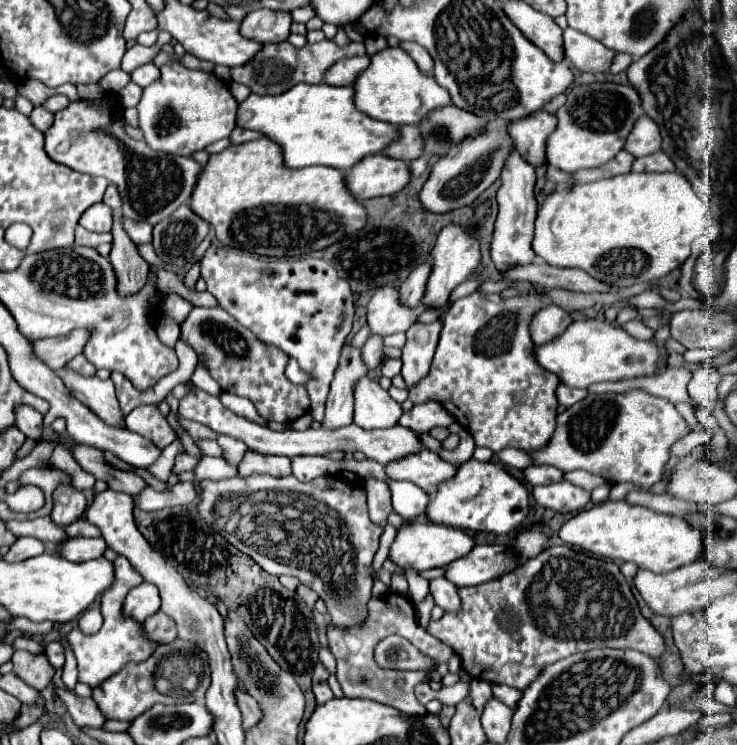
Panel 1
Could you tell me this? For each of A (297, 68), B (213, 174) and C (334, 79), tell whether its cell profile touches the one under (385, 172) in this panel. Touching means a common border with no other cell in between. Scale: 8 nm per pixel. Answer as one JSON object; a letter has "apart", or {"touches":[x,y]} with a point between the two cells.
{"A":"apart","B":{"touches":[350,190]},"C":"apart"}

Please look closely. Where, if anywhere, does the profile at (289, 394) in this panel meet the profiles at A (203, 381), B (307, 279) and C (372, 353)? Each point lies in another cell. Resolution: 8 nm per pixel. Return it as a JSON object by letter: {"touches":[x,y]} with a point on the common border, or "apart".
{"A":{"touches":[211,377]},"B":{"touches":[252,332]},"C":"apart"}

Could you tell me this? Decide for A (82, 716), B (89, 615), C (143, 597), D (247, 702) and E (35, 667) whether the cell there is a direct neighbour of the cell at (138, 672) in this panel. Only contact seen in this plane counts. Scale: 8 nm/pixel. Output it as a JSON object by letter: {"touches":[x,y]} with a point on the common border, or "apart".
{"A":{"touches":[100,708]},"B":"apart","C":"apart","D":"apart","E":"apart"}

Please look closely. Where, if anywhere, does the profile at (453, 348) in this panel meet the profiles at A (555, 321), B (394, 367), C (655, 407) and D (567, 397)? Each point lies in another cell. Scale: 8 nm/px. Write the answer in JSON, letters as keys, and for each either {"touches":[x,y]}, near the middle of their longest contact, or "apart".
{"A":{"touches":[529,323]},"B":"apart","C":{"touches":[550,438]},"D":{"touches":[555,393]}}

